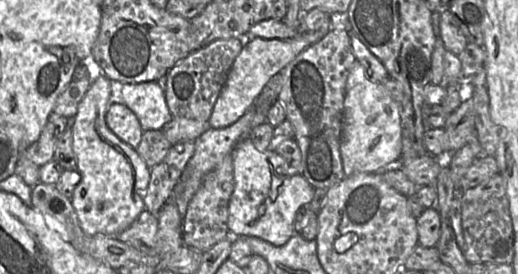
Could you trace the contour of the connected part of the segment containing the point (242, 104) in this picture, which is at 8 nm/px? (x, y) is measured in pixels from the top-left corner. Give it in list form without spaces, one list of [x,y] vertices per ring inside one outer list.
[[[332,25],[317,31],[299,33],[292,39],[251,38],[243,47],[228,74],[209,119],[210,128],[221,129],[238,121],[255,103],[269,80],[282,71],[298,54],[326,36]]]

